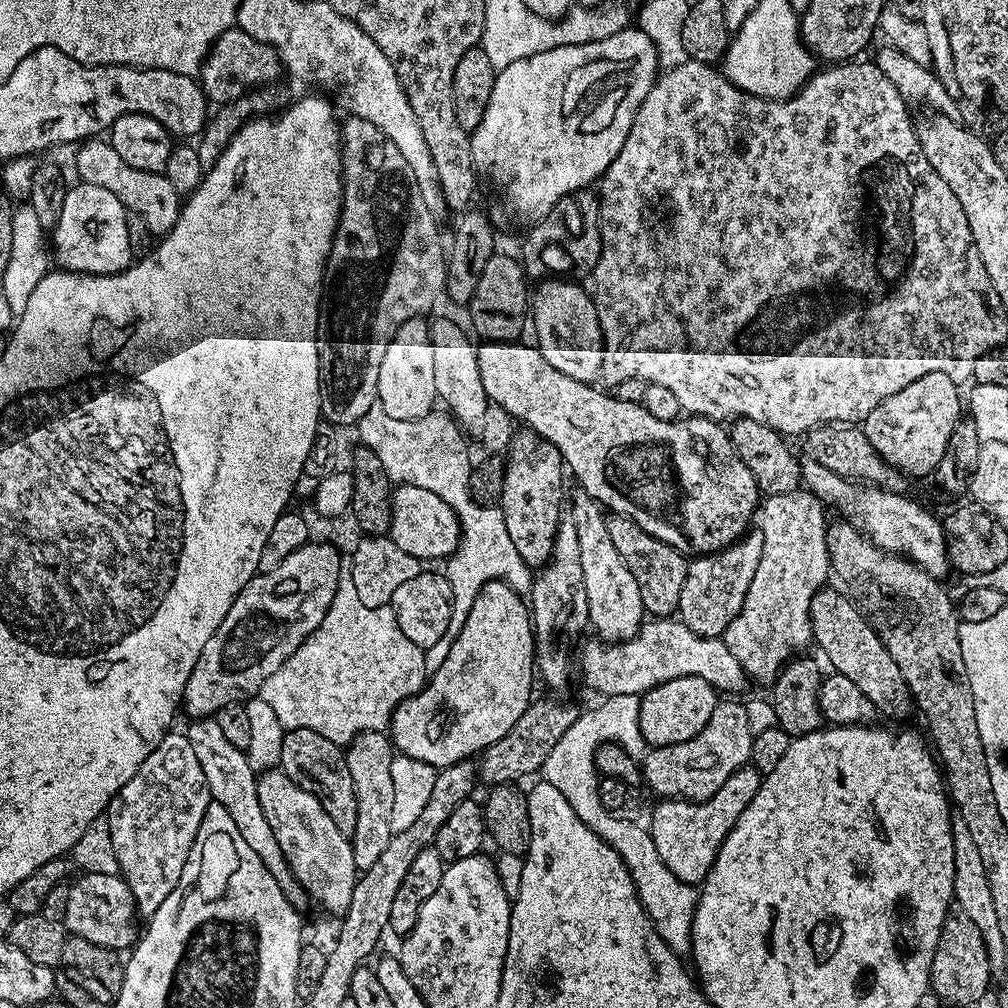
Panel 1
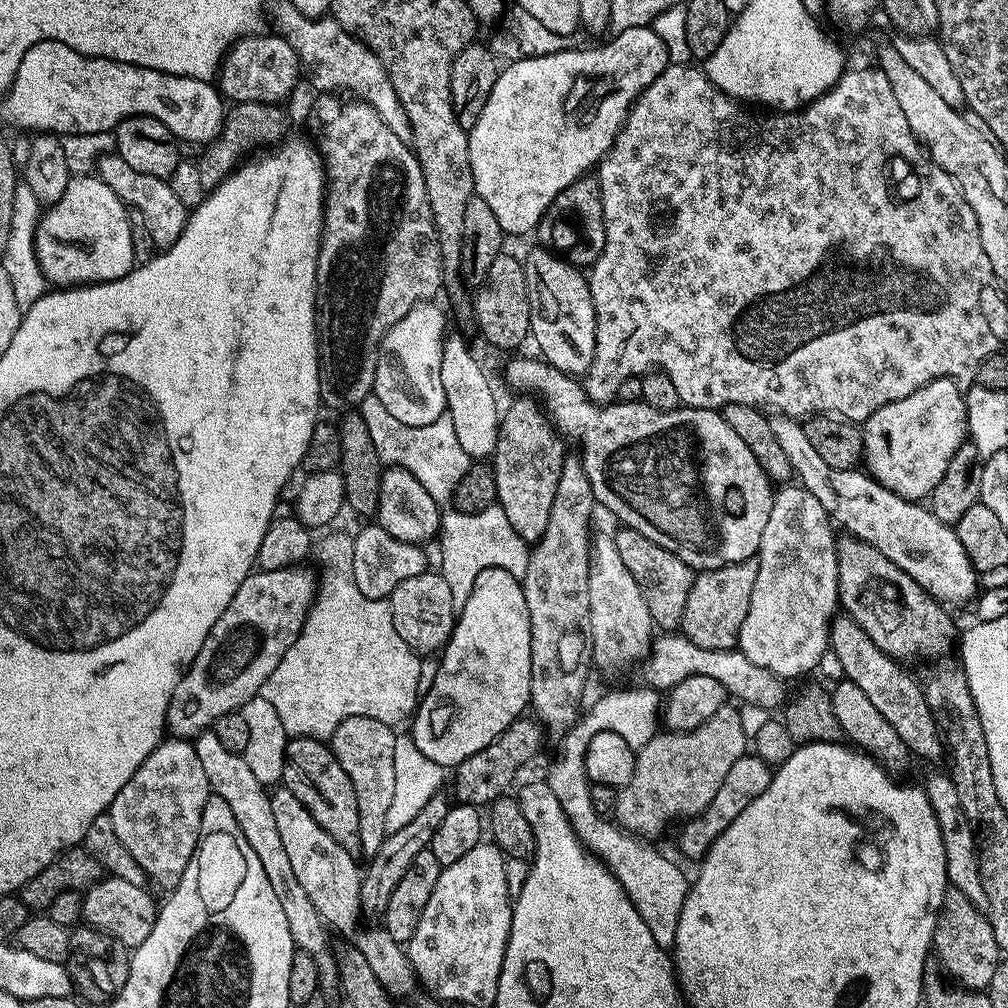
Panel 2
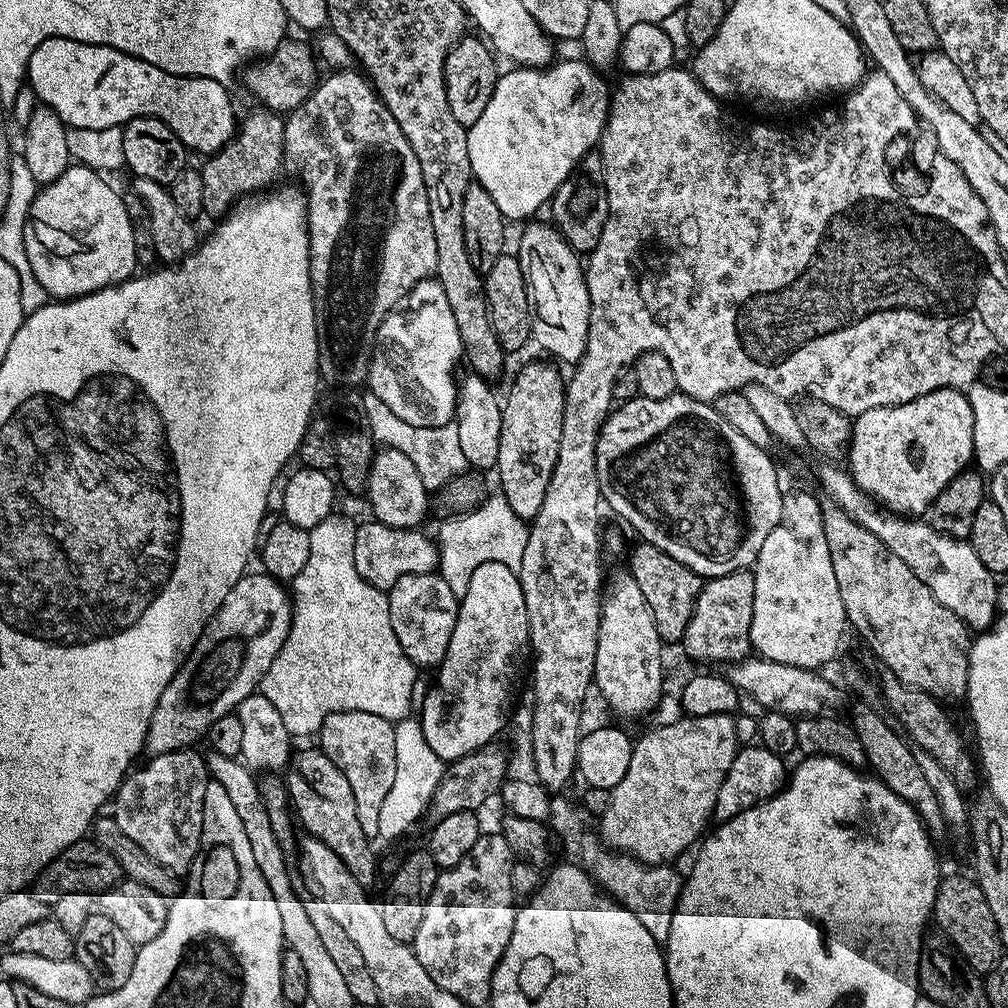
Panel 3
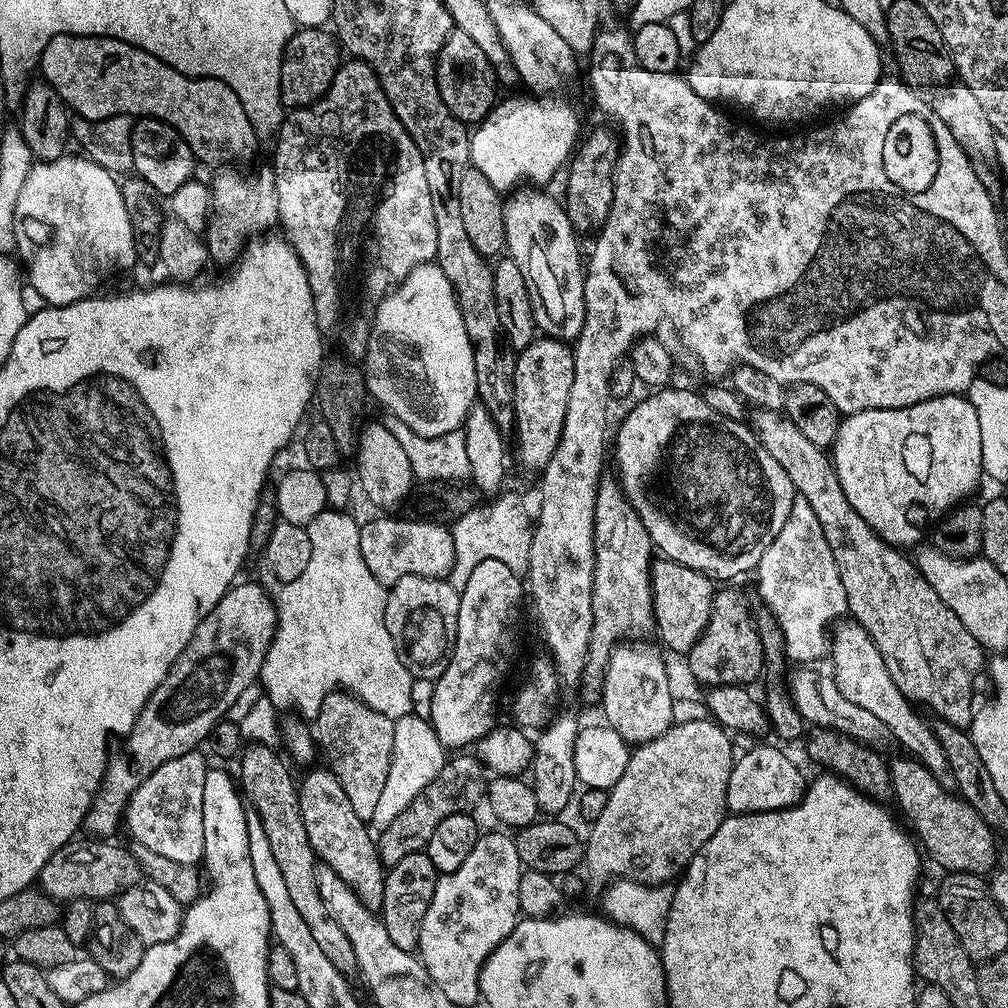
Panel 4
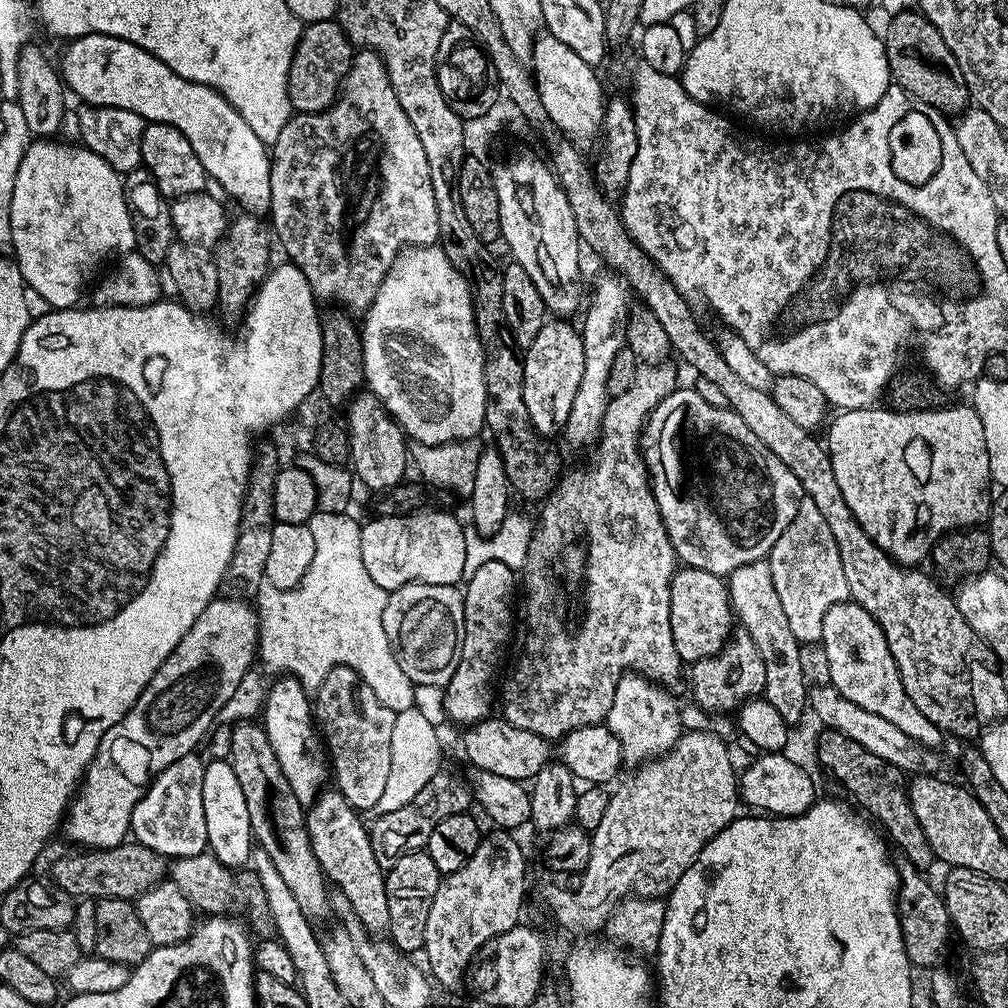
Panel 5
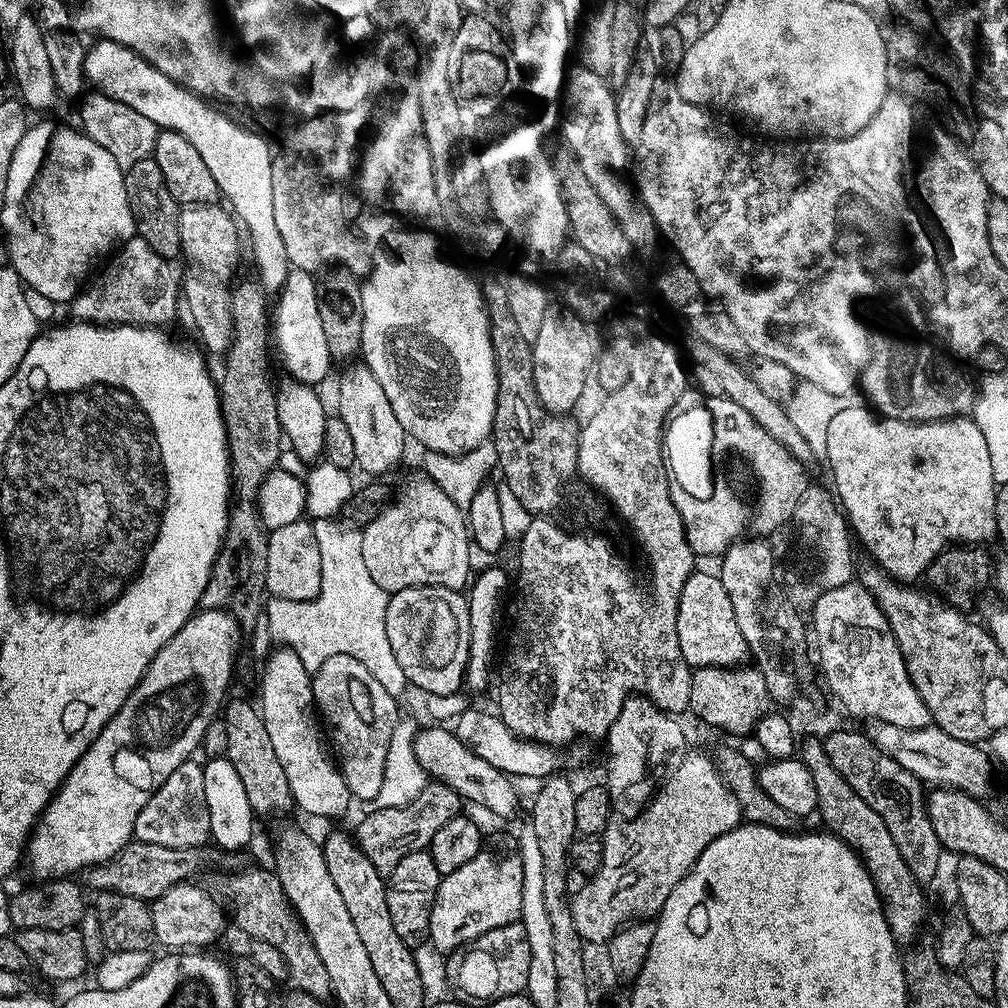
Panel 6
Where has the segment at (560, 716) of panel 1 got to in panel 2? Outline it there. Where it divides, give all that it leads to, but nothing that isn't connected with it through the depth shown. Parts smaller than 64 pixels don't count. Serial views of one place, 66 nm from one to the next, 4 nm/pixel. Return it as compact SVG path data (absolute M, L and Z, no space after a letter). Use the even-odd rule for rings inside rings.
M535 718L516 720L501 736L494 738L490 746L478 750L478 754L470 754L470 758L456 765L455 799L461 804L491 805L492 801L500 799L509 791L512 779L523 770L524 764L530 763L539 754L544 740L546 741L546 733L539 720Z

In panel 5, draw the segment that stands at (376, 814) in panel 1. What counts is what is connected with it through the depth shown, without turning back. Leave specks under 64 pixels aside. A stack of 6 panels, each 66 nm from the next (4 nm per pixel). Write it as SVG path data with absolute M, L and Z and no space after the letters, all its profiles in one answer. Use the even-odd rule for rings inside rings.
M347 666L342 668L335 668L330 670L330 674L326 674L326 678L322 682L322 686L315 689L314 692L314 719L318 725L318 731L324 741L324 747L330 757L330 772L334 777L334 784L336 780L335 787L340 791L340 793L346 798L346 802L350 802L350 806L357 810L365 810L364 808L369 808L369 810L375 809L378 798L382 798L382 793L384 787L386 787L386 781L388 775L390 775L390 738L394 731L394 718L396 713L392 712L386 706L382 704L375 697L374 691L370 686L364 684L362 677L355 672L354 669L350 669Z

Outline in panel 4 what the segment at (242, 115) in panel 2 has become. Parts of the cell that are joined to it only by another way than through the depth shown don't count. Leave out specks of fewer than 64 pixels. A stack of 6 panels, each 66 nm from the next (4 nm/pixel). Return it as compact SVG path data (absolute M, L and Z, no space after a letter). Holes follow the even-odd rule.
M228 166L210 180L210 211L206 225L206 243L211 263L231 265L239 257L245 244L257 234L269 231L271 224L280 219L276 197L276 175L271 167L264 166L257 176L247 180Z

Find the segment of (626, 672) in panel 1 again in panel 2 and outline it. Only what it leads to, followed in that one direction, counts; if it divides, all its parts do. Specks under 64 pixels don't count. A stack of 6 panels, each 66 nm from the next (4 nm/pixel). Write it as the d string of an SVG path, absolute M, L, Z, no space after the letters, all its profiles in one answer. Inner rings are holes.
M682 634L657 635L642 667L643 683L657 690L672 689L687 676L701 675L714 678L722 684L729 697L737 696L740 704L751 704L756 710L776 707L779 709L786 700L785 681L762 666L754 666L754 662L750 662L746 654L742 654L736 648L708 650L706 646L694 646L694 642L690 642Z

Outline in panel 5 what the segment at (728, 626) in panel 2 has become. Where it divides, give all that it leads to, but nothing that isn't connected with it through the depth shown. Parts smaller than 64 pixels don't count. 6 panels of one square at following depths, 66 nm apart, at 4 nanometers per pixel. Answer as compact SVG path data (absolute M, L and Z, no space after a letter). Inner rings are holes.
M737 627L733 631L724 649L710 658L702 658L691 665L692 696L691 699L702 710L717 714L732 714L748 700L757 699L766 686L766 666L762 663L762 654L754 646L754 638L746 630Z

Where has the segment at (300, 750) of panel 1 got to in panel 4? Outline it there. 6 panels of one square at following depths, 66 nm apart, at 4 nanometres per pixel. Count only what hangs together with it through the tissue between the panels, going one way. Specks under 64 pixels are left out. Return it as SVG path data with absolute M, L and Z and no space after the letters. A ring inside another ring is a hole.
M327 766L316 767L309 767L305 771L309 772L298 780L300 809L308 845L315 850L321 865L334 870L342 882L346 882L346 886L358 894L362 906L379 913L384 898L386 865L380 861L380 851L376 848L373 833L365 820L354 814L354 806L350 806L350 798L346 798L346 790L342 790L342 782L338 782L332 769Z

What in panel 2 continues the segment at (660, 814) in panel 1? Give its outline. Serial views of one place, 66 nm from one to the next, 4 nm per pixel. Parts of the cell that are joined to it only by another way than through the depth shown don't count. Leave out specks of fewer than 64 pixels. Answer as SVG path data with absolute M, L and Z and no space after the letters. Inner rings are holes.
M745 754L742 758L738 758L738 762L730 766L726 782L718 786L714 802L710 802L710 806L706 806L706 810L702 810L697 816L679 825L680 833L676 836L676 844L680 847L681 854L689 856L693 862L703 858L708 848L718 838L718 834L722 834L722 830L726 830L726 826L730 826L730 822L734 822L734 818L738 818L738 814L742 814L742 810L746 810L746 806L750 806L750 802L754 802L754 798L758 798L758 794L762 794L766 786L770 786L772 774L773 769L770 765L754 754Z

